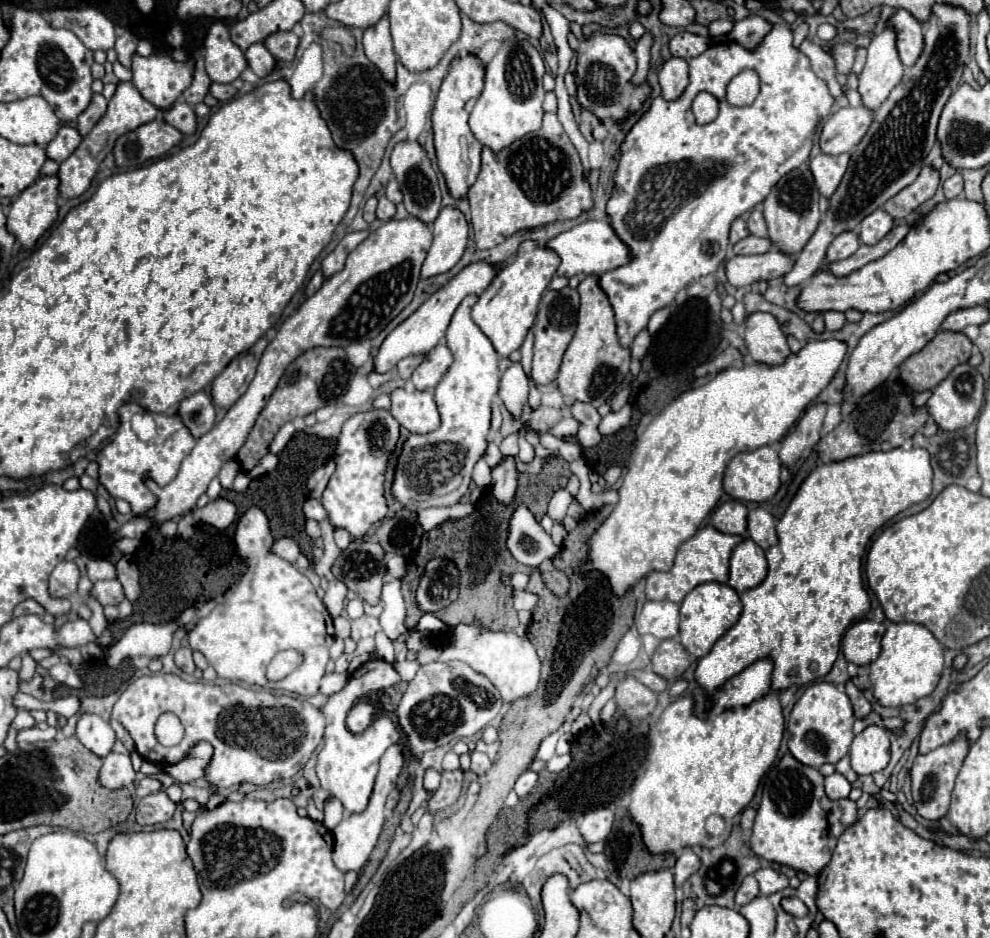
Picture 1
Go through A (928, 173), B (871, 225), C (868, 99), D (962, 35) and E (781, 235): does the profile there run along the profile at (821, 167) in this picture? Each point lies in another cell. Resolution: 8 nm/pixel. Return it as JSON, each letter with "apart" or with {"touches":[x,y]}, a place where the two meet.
{"A":"apart","B":"apart","C":"apart","D":{"touches":[841,178]},"E":{"touches":[814,181]}}

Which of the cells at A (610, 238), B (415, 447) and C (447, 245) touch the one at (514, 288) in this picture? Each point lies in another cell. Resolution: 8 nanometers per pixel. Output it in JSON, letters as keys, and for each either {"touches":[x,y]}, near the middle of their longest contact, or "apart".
{"A":{"touches":[557,255]},"B":{"touches":[482,330]},"C":"apart"}

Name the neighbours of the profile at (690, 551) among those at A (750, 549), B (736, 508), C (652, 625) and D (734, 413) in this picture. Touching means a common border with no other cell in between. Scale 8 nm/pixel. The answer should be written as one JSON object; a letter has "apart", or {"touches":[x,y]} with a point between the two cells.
{"A":{"touches":[729,559]},"B":{"touches":[723,532]},"C":{"touches":[663,599]},"D":{"touches":[675,554]}}

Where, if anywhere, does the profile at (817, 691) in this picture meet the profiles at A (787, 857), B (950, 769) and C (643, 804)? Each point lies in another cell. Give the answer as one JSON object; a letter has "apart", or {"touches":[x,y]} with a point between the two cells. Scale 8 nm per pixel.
{"A":{"touches":[802,762]},"B":"apart","C":{"touches":[785,729]}}

